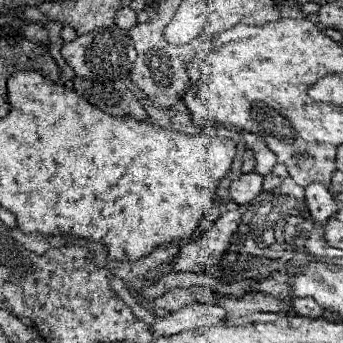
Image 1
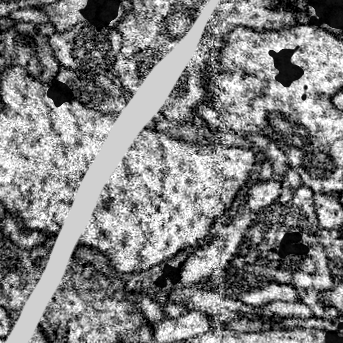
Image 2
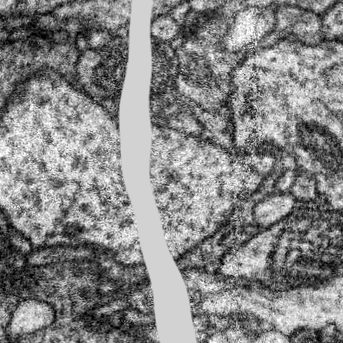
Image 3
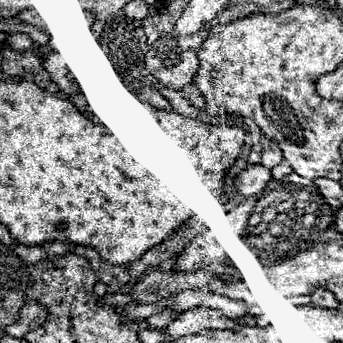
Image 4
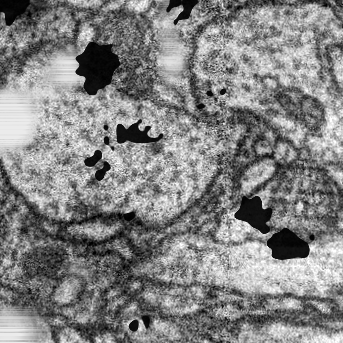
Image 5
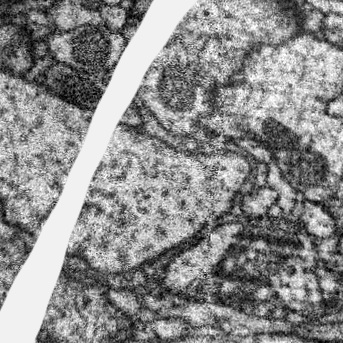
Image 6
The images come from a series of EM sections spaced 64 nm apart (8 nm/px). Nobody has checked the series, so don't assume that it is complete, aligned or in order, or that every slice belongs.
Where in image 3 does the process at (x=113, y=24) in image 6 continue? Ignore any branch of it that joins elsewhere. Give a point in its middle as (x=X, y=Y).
(x=164, y=28)

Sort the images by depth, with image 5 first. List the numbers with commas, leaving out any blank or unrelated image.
5, 3, 4, 1, 2, 6

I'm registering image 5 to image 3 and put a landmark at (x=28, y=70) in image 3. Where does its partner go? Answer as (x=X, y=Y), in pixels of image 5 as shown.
(x=27, y=50)

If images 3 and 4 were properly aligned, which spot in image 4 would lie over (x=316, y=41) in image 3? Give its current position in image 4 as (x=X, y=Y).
(x=283, y=8)

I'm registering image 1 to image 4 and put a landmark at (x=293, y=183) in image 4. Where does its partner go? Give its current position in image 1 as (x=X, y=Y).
(x=284, y=190)

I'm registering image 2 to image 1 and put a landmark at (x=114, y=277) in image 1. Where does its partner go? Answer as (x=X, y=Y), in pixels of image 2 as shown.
(x=127, y=283)

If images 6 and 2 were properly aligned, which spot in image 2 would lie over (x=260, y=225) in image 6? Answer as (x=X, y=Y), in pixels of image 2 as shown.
(x=267, y=219)

